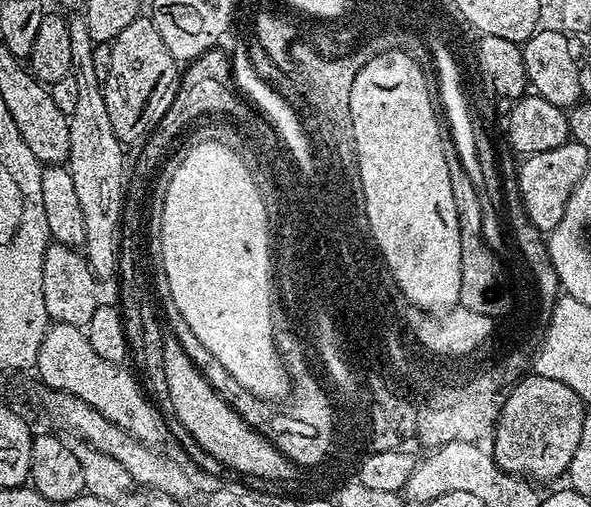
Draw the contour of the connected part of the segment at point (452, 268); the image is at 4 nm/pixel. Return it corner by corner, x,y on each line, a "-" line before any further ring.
404,56
371,60
369,66
358,71
351,84
349,120
357,148
369,233
382,259
393,263
405,294
417,298
420,306
448,306
453,310
461,298
459,216
455,212
455,196
451,196
443,140
439,140
443,126
437,123
435,103
425,99
424,83
419,79
417,66

